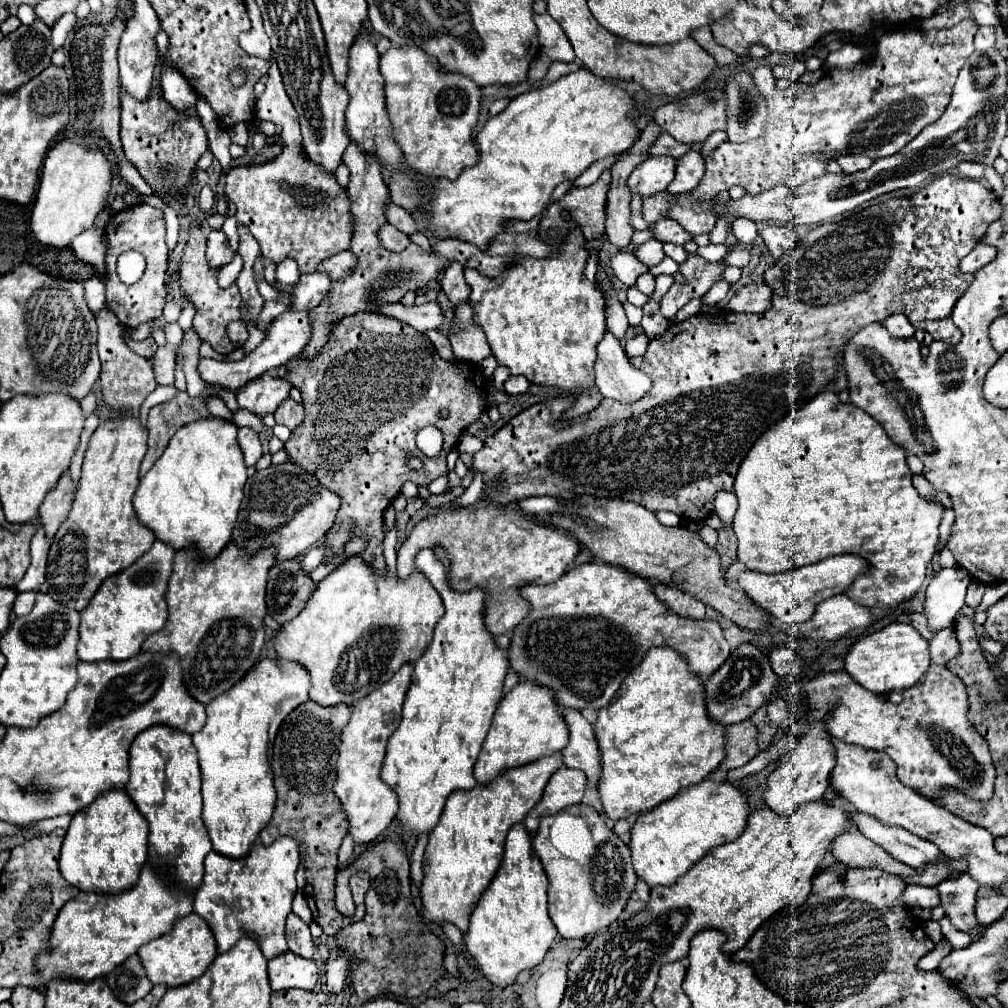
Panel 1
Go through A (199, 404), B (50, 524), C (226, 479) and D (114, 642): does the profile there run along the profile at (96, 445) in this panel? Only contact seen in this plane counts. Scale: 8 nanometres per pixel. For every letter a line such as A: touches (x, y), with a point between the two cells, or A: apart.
A: touches (146, 440)
B: touches (68, 511)
C: touches (136, 515)
D: touches (116, 574)

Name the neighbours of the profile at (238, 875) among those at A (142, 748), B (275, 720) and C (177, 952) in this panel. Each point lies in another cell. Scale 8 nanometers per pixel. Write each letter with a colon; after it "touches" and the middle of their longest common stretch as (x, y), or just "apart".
A: touches (203, 871)
B: touches (234, 858)
C: touches (208, 928)

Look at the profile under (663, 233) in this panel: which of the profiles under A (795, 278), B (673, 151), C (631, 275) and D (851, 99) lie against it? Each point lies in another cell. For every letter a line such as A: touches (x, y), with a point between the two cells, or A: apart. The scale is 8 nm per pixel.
A: apart
B: apart
C: apart
D: touches (681, 225)

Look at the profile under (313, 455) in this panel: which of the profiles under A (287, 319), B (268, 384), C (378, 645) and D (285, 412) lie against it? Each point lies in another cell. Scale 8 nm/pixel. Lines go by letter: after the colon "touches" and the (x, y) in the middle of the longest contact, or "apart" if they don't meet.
A: touches (284, 363)
B: touches (284, 378)
C: touches (370, 565)
D: touches (303, 416)

